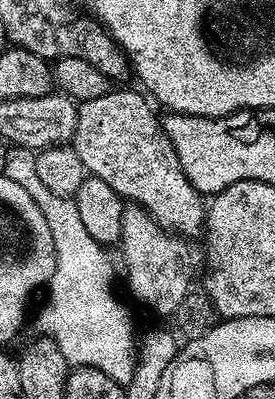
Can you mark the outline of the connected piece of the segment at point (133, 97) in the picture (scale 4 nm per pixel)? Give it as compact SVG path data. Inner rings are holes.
M129 86L118 87L121 88L118 92L117 89L111 90L99 98L80 101L75 134L71 141L75 154L79 154L79 162L83 162L88 175L107 182L107 186L130 205L146 208L151 219L159 222L159 226L166 232L181 238L200 237L205 226L206 201L202 193L197 192L191 182L187 182L183 166L179 166L175 146L171 146L167 134L161 128L159 116L153 113L154 105L140 91L132 92L125 87Z

